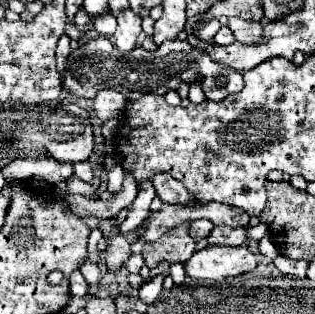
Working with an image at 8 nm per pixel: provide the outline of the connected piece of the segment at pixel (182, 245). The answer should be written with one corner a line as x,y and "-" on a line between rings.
181,222
175,228
171,228
167,234
163,234
157,242
153,242
157,250
143,250
145,264
149,268
157,266
161,260
169,262
185,262
193,256
195,240
189,236
189,222

